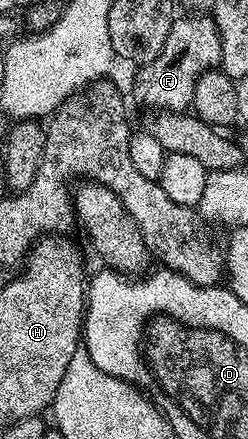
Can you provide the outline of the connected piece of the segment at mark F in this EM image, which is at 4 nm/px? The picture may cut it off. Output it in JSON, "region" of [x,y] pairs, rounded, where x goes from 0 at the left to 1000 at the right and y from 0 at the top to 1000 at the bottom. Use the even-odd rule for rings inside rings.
{"region":[[[839,36],[702,39],[690,73],[673,73],[673,93],[657,118],[625,128],[593,148],[548,162],[552,180],[536,187],[536,214],[617,255],[690,251],[746,255],[774,244],[786,191],[827,159],[891,148],[891,84],[875,57]]]}

